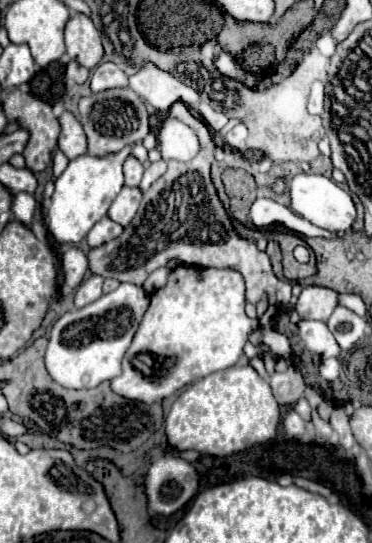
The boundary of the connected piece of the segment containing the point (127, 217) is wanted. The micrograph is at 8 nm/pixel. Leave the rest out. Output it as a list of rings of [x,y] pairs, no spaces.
[[[123,187],[121,193],[115,197],[115,201],[109,207],[109,217],[119,225],[129,225],[129,221],[135,217],[141,203],[141,189],[139,187]]]

